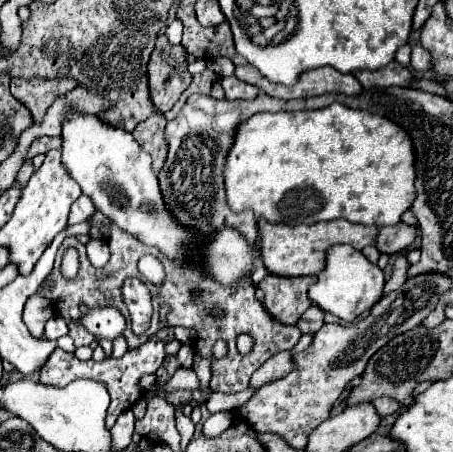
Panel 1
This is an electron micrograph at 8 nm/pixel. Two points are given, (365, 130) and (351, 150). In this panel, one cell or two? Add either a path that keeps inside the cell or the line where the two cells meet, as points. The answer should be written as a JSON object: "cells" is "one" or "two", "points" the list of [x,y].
{"cells":"one","points":[[361,144]]}

